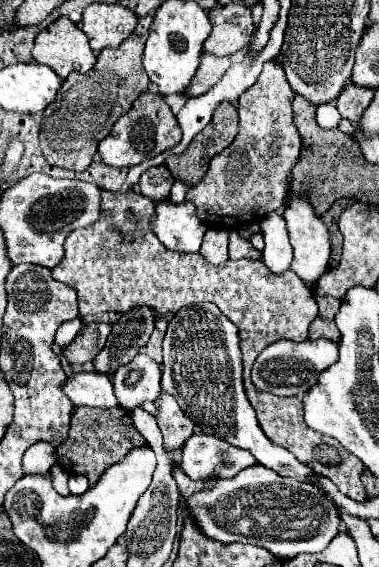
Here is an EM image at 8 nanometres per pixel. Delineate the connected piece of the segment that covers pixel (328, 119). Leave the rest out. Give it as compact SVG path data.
M338 97L331 103L324 103L324 105L316 106L316 121L322 129L338 129L340 121L342 121L342 115L338 113L336 109L336 103Z

